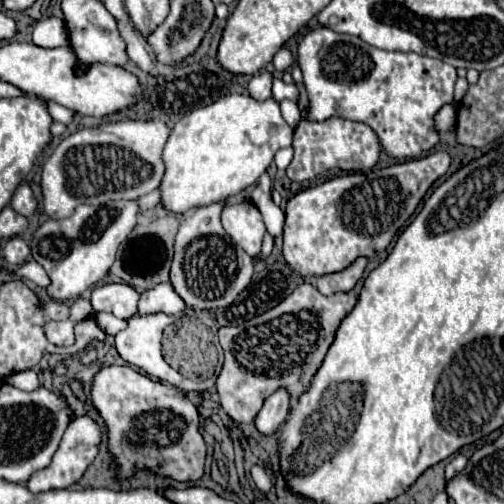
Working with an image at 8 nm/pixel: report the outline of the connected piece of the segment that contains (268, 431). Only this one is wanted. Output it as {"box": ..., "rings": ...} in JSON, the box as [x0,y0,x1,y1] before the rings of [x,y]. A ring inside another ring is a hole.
{"box":[254,389,290,435],"rings":[[[278,389],[264,401],[264,407],[256,415],[254,425],[262,435],[272,435],[288,419],[288,413],[290,413],[290,397],[286,389]]]}

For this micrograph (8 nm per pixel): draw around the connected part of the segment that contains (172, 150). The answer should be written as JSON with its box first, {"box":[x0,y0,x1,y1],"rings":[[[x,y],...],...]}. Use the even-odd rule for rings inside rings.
{"box":[158,95,292,215],"rings":[[[226,95],[226,97],[214,101],[214,103],[208,105],[208,107],[194,109],[192,113],[184,115],[184,117],[174,125],[174,129],[172,129],[172,133],[170,133],[170,137],[168,137],[168,143],[166,143],[166,147],[164,147],[162,161],[164,161],[166,171],[164,171],[162,183],[160,183],[160,187],[158,187],[158,189],[160,189],[160,203],[162,203],[164,209],[168,209],[168,211],[172,211],[172,213],[178,215],[178,213],[186,213],[188,209],[204,207],[204,205],[210,205],[210,203],[214,203],[214,201],[222,201],[222,199],[226,199],[226,197],[230,197],[230,195],[236,195],[238,191],[244,191],[244,189],[256,185],[256,183],[258,183],[258,177],[260,177],[260,175],[268,169],[268,165],[272,163],[274,153],[276,153],[278,149],[282,149],[282,147],[288,147],[290,143],[292,143],[292,127],[282,119],[280,107],[278,107],[278,103],[276,103],[274,99],[266,99],[266,101],[260,103],[260,101],[254,101],[250,95]]]}

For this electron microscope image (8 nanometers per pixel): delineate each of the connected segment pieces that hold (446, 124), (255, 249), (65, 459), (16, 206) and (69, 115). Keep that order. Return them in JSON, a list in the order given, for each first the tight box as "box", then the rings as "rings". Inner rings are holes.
[{"box":[436,105,456,131],"rings":[[[444,105],[438,113],[436,113],[436,129],[438,131],[448,131],[452,129],[456,123],[456,107],[454,105]]]},{"box":[222,201,266,257],"rings":[[[244,201],[228,205],[222,211],[222,225],[226,233],[232,237],[232,241],[238,243],[250,257],[256,257],[260,253],[266,227],[254,203]]]},{"box":[26,415,102,493],"rings":[[[88,415],[74,417],[74,421],[68,425],[68,429],[66,429],[66,433],[62,437],[60,449],[56,451],[56,455],[52,459],[52,465],[46,467],[46,469],[42,469],[42,471],[38,471],[38,473],[34,473],[26,481],[26,487],[32,493],[42,493],[42,491],[50,491],[50,489],[70,487],[72,483],[76,483],[82,477],[82,473],[90,465],[90,461],[88,461],[86,455],[98,455],[100,441],[102,441],[102,431],[100,431],[100,425],[92,417],[88,417]]]},{"box":[10,183,38,217],"rings":[[[22,183],[22,185],[16,189],[16,193],[14,193],[12,201],[10,201],[10,207],[12,207],[16,213],[24,215],[24,217],[30,217],[30,215],[36,211],[38,201],[34,199],[32,189],[30,189],[26,183]]]},{"box":[50,101,74,125],"rings":[[[50,101],[50,115],[54,121],[60,121],[64,125],[70,125],[74,121],[74,111],[70,111],[58,103],[52,103],[52,101]]]}]

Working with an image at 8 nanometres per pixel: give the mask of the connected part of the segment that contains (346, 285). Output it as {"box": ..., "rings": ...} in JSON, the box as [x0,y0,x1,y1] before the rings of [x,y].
{"box":[318,257,366,295],"rings":[[[360,257],[348,269],[344,269],[340,273],[320,275],[318,277],[318,291],[322,295],[336,295],[336,293],[352,291],[354,285],[360,281],[362,273],[364,273],[364,267],[366,267],[366,259]]]}

